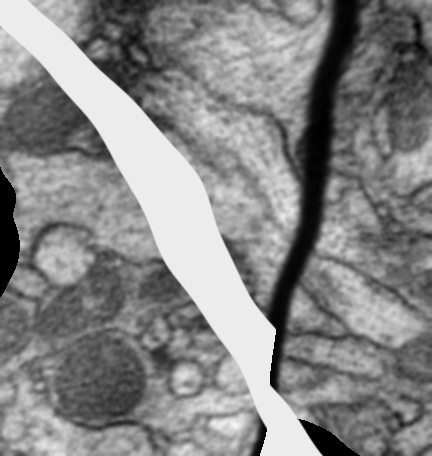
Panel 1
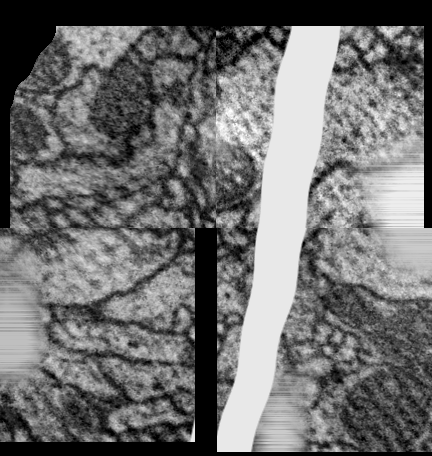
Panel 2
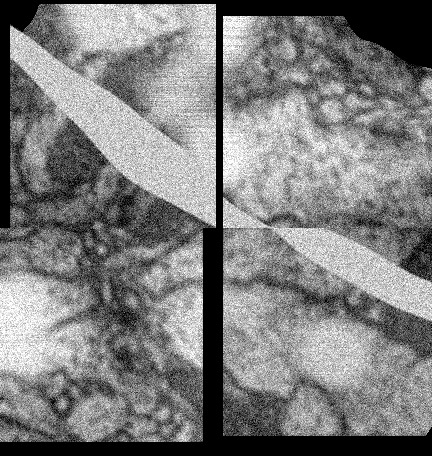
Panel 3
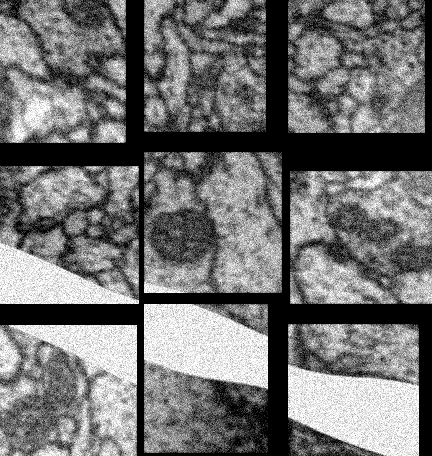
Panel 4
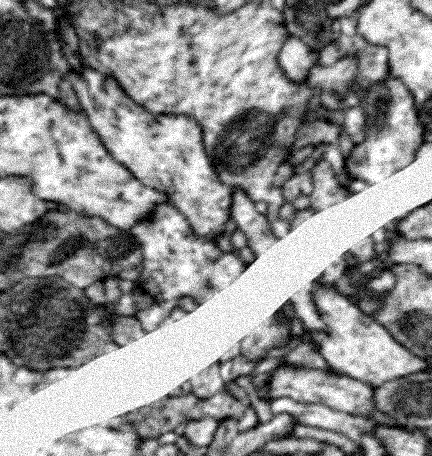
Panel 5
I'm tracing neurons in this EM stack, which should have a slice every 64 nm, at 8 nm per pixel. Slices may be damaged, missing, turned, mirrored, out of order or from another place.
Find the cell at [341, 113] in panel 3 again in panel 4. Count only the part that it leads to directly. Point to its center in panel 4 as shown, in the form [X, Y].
[109, 455]

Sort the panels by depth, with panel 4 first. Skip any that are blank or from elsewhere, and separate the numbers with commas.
4, 5, 1, 2, 3

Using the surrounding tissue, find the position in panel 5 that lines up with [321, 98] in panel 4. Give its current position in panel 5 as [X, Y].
[154, 304]

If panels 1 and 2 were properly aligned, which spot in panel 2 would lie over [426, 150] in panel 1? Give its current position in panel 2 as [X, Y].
[88, 125]

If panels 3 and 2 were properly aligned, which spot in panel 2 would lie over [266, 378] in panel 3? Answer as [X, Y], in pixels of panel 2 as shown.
[408, 285]

